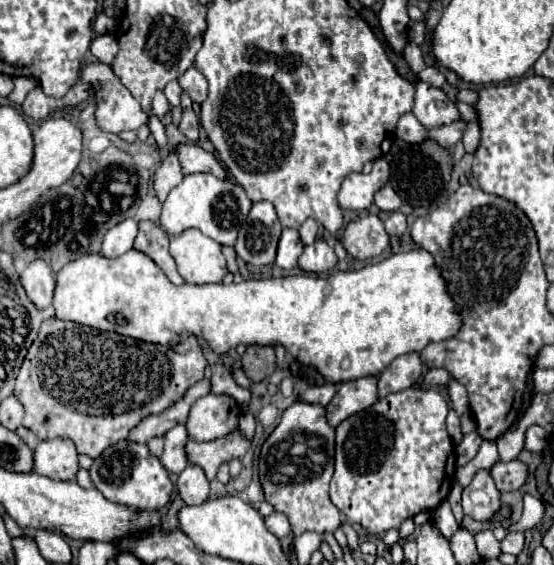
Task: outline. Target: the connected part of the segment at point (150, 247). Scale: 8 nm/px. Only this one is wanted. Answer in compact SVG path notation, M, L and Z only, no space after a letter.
M139 222L139 234L135 238L135 248L153 258L153 262L167 274L173 284L183 284L185 280L177 272L177 264L169 254L169 236L155 222Z

